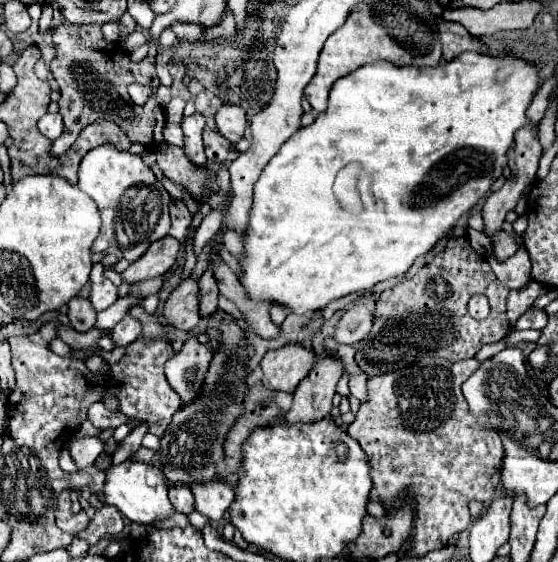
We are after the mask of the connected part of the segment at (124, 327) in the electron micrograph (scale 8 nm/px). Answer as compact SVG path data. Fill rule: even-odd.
M125 316L113 330L111 330L111 340L115 346L129 346L141 336L141 322L135 320L133 316Z

